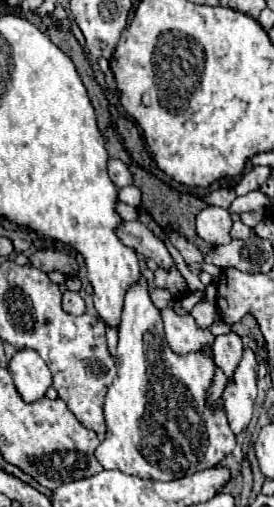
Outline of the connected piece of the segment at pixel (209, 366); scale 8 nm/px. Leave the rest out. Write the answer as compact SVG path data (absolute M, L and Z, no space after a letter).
M144 277L138 279L126 291L124 309L118 325L116 361L118 361L118 375L106 393L103 407L108 431L104 441L96 449L96 459L102 463L104 469L120 469L122 473L136 475L140 479L172 481L182 475L210 469L218 465L228 453L232 453L236 437L232 429L226 425L226 415L222 413L222 409L216 411L206 409L204 403L206 389L210 387L214 377L214 363L202 353L188 353L188 355L172 353L172 349L164 339L160 309L152 303L148 293L148 281Z

